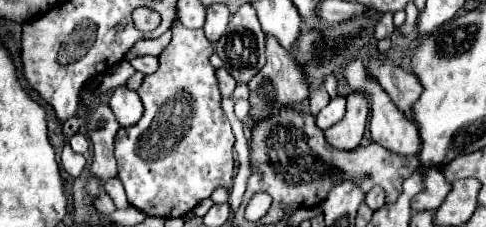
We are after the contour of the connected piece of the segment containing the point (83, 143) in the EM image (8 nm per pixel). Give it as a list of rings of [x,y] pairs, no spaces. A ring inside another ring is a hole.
[[[75,133],[75,135],[71,137],[71,149],[73,149],[75,153],[85,153],[85,151],[89,149],[89,139],[87,139],[87,135]]]

